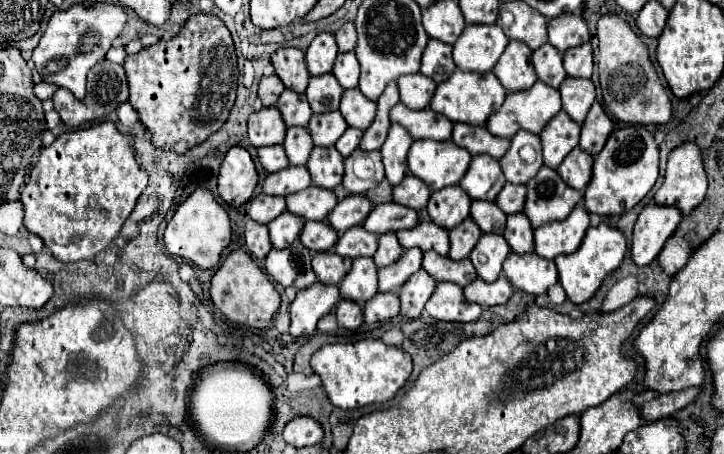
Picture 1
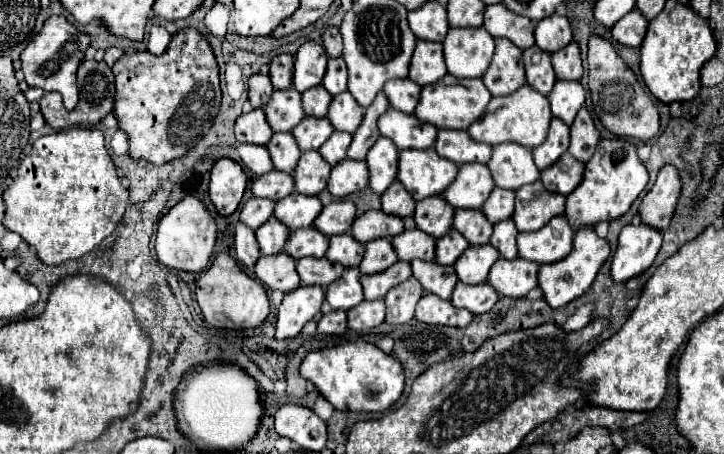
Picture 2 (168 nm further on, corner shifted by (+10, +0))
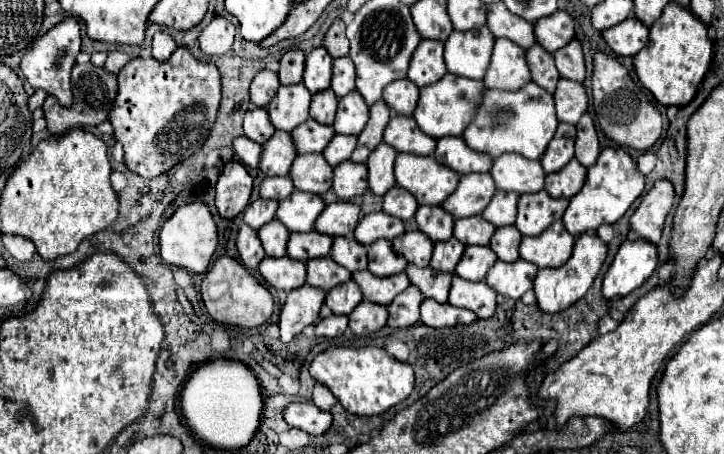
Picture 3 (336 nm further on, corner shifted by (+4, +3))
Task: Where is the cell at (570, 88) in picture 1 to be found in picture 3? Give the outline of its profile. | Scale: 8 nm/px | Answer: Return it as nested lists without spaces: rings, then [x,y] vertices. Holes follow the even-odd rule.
[[[570,79],[558,81],[558,87],[554,91],[554,101],[556,101],[558,121],[568,125],[576,125],[588,107],[588,95],[584,85]]]

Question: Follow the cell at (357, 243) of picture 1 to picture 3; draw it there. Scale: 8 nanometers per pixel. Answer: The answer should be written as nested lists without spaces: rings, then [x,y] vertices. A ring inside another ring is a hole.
[[[336,237],[334,243],[332,243],[332,251],[330,251],[330,257],[346,267],[348,271],[360,271],[360,269],[366,269],[368,265],[368,259],[366,259],[366,247],[360,245],[356,239],[352,237]]]

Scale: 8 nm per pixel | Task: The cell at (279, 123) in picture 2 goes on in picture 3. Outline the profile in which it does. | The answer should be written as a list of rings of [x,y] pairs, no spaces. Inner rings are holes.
[[[304,83],[280,87],[276,97],[268,105],[270,121],[276,129],[292,131],[300,123],[308,119],[308,107],[310,107],[312,95],[308,89],[304,89]]]

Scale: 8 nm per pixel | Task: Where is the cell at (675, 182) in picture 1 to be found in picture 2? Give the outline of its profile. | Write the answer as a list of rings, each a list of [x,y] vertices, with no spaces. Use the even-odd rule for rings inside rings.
[[[662,166],[652,190],[640,202],[642,222],[664,230],[676,212],[676,204],[682,192],[682,178],[678,176],[678,168]]]

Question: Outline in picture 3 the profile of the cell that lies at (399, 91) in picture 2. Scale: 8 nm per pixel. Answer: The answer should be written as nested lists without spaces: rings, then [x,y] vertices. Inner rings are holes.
[[[410,79],[392,81],[388,87],[384,87],[382,99],[396,115],[412,115],[418,103],[418,87]]]

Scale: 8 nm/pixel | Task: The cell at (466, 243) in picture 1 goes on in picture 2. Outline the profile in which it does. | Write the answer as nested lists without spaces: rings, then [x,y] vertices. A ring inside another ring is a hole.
[[[452,228],[446,236],[436,240],[436,262],[454,264],[468,246],[470,246],[470,242],[466,242],[466,238],[458,230]]]

